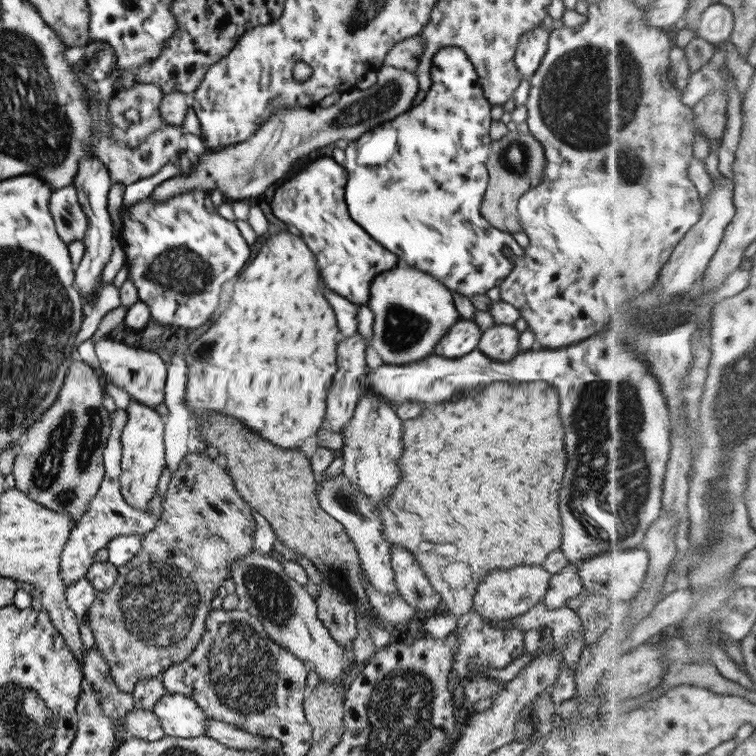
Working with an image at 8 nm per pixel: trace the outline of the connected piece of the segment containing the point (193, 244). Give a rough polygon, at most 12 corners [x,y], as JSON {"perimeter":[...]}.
{"perimeter":[[205,191],[119,208],[157,324],[209,319],[249,245]]}

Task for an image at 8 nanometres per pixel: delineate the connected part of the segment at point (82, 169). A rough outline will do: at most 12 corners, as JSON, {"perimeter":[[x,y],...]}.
{"perimeter":[[95,156],[81,158],[72,186],[87,219],[74,282],[83,300],[113,252],[106,205],[112,183]]}

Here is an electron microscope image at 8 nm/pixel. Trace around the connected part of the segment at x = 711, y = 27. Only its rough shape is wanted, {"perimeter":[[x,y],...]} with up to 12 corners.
{"perimeter":[[715,2],[695,25],[713,46],[730,41],[735,14]]}

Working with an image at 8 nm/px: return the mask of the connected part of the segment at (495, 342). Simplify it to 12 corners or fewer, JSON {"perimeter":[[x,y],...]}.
{"perimeter":[[512,325],[482,330],[476,349],[495,361],[521,351]]}

